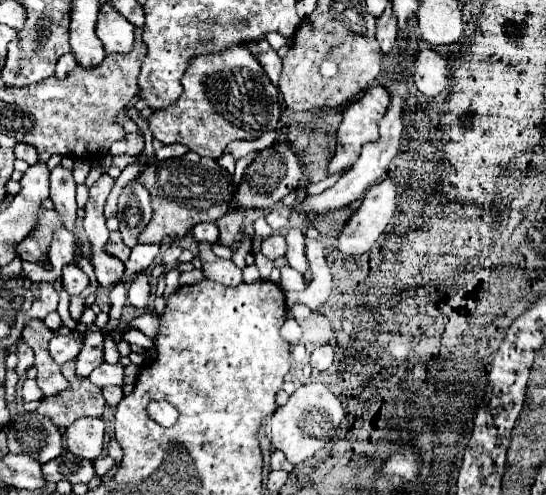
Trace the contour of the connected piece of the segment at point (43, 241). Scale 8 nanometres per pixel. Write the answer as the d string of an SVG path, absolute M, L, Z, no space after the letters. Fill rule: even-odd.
M42 209L42 223L38 223L38 231L34 231L34 235L28 235L26 243L18 245L18 255L24 261L32 263L48 261L52 235L58 227L62 227L58 213L54 209Z

